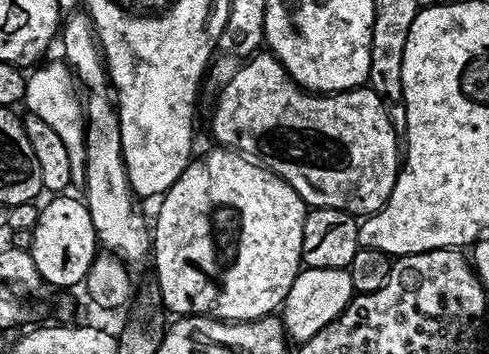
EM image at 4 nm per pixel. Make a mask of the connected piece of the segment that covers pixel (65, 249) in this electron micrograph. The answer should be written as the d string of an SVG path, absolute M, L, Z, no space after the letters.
M69 196L50 197L53 199L40 207L41 215L33 229L34 240L28 251L35 260L35 268L39 268L42 283L80 287L99 254L99 243L95 224L91 224L91 212L84 201L80 197L65 197Z

